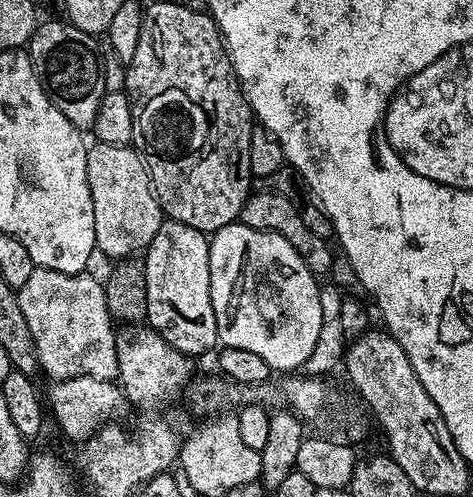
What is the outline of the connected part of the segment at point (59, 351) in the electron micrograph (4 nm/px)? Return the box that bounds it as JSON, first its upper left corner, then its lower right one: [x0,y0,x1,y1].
[16,267,118,381]

